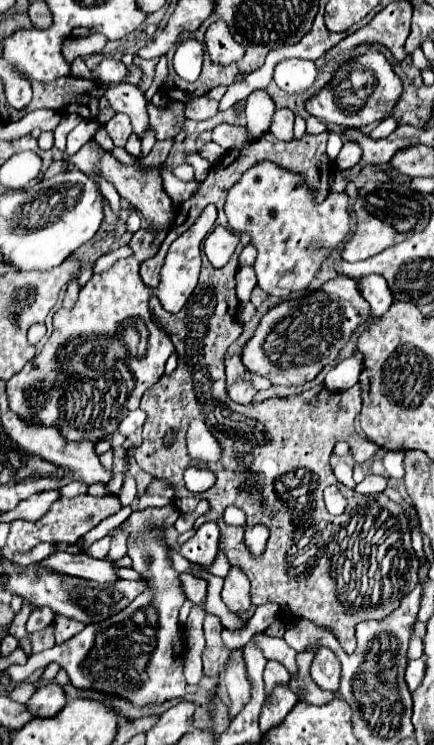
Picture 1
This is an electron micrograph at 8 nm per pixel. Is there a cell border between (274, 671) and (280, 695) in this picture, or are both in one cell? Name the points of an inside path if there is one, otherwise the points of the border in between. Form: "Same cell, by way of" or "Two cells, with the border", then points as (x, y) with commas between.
Two cells, with the border (268, 694), (271, 694), (271, 690), (273, 690), (275, 686), (281, 686), (281, 684), (289, 683)

